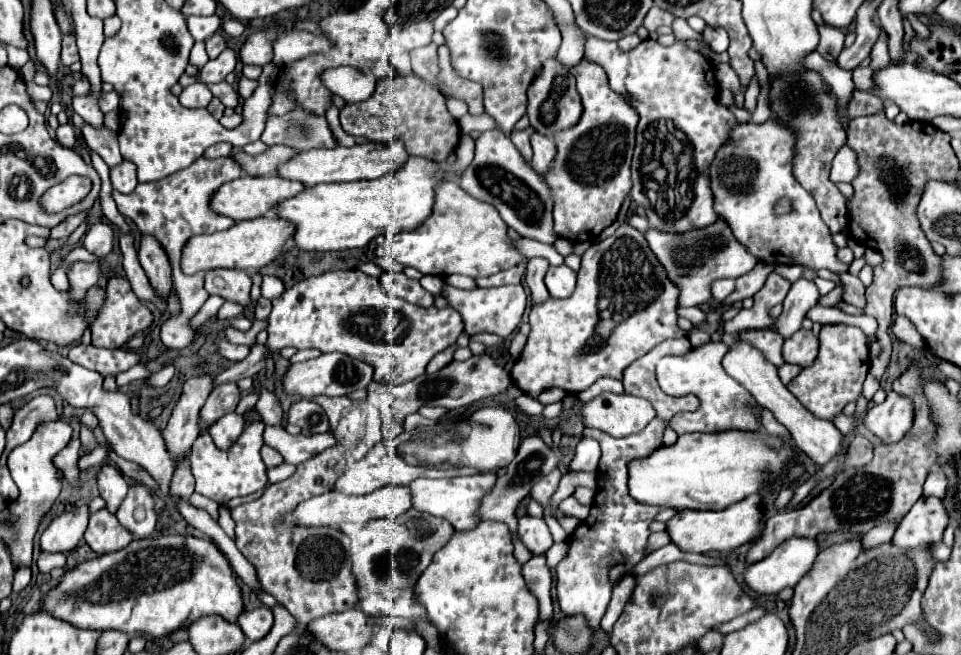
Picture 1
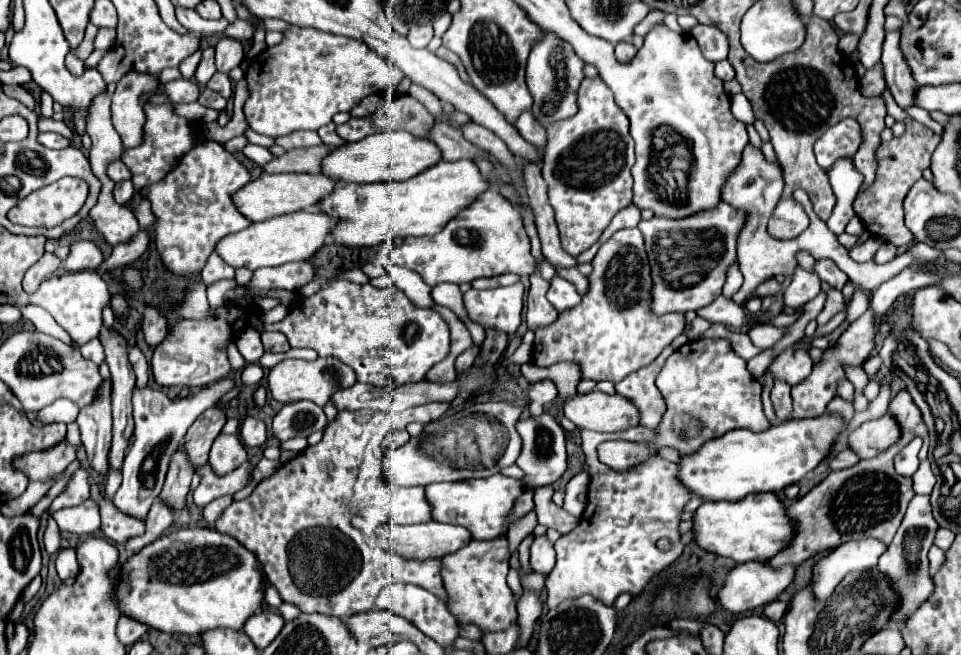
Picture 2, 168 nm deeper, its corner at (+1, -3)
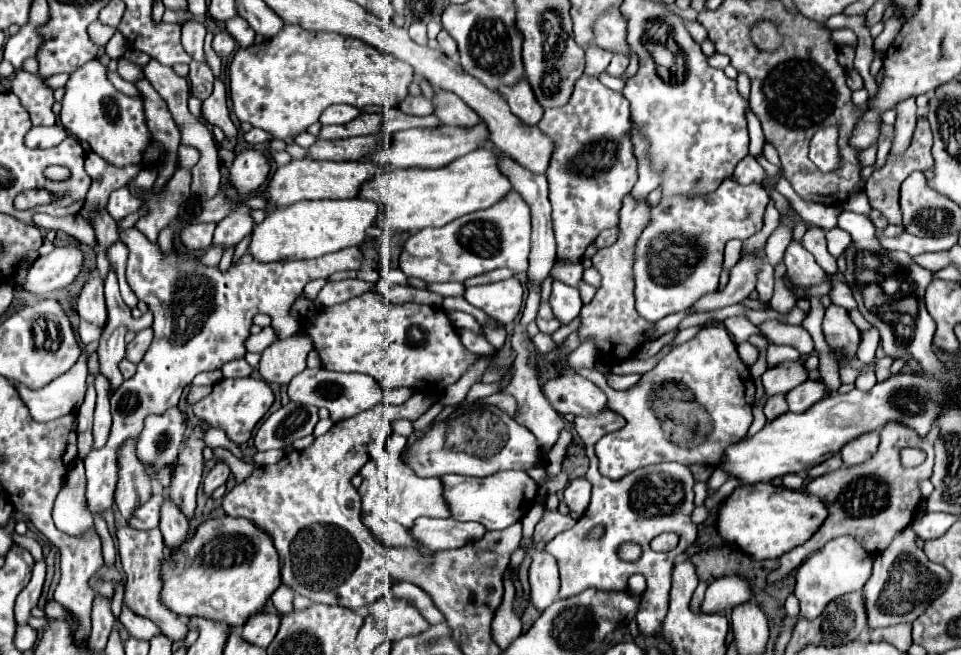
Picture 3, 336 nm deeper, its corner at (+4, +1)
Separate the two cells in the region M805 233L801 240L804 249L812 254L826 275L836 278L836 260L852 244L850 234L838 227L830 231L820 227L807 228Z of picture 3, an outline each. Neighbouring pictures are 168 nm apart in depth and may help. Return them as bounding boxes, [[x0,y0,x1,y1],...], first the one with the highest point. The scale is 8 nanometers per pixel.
[[801,227,838,278],[825,227,852,258]]

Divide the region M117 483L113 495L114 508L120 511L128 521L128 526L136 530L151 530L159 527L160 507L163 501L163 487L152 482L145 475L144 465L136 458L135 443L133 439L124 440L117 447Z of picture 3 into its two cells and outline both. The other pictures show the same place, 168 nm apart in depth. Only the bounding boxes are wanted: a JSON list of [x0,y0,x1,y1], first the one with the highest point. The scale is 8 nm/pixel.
[[114,439,153,519],[127,484,163,531]]

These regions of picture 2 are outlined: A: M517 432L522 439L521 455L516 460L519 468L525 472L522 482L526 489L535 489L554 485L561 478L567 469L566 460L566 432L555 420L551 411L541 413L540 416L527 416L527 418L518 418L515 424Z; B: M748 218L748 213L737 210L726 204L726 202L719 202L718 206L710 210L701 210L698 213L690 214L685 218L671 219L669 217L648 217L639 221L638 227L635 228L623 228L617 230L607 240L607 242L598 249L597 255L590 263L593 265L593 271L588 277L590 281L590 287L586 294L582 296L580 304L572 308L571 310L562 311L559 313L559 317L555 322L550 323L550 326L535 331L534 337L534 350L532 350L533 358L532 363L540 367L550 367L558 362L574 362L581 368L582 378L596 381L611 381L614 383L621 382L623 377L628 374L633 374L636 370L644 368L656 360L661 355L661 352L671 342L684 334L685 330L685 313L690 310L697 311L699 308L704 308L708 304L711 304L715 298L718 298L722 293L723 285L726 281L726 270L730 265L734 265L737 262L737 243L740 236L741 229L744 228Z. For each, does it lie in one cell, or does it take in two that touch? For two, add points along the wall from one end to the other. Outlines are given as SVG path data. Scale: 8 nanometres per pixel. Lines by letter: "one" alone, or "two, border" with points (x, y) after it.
A: one
B: two, border (638, 226), (650, 270), (649, 309), (657, 315), (670, 312), (680, 312), (683, 315)

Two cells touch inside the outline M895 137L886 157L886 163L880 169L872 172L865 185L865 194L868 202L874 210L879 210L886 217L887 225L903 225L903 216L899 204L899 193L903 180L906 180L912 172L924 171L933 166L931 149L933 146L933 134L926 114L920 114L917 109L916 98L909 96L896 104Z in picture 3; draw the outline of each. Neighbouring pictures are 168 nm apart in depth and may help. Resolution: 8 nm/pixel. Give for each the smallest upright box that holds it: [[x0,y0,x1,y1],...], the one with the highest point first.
[[890,96,920,155],[865,113,933,225]]

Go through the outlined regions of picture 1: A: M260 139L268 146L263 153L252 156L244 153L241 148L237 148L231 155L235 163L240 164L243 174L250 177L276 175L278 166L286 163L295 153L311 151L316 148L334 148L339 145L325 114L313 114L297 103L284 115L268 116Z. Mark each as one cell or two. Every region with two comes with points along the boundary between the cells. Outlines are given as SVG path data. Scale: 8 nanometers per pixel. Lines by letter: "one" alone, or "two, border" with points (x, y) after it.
A: two, border (268, 147), (284, 144), (295, 152)

